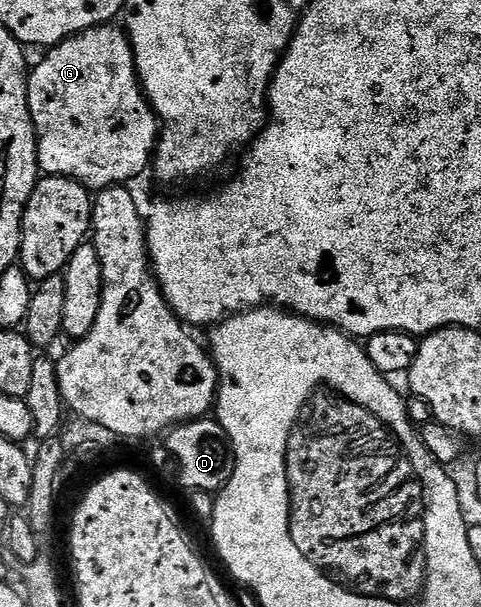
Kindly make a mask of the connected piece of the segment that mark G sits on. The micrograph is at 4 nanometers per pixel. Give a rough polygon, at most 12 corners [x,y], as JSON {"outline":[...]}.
{"outline":[[82,31],[26,84],[38,170],[129,184],[160,134],[130,36]]}

